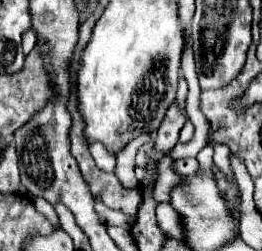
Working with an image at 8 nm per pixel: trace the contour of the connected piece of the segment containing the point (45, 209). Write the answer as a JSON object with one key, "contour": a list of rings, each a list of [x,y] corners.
{"contour":[[[34,199],[34,205],[36,205],[36,209],[38,209],[42,215],[46,215],[46,217],[50,219],[52,225],[58,225],[56,211],[54,211],[54,207],[52,207],[48,201],[44,201],[44,199]]]}

